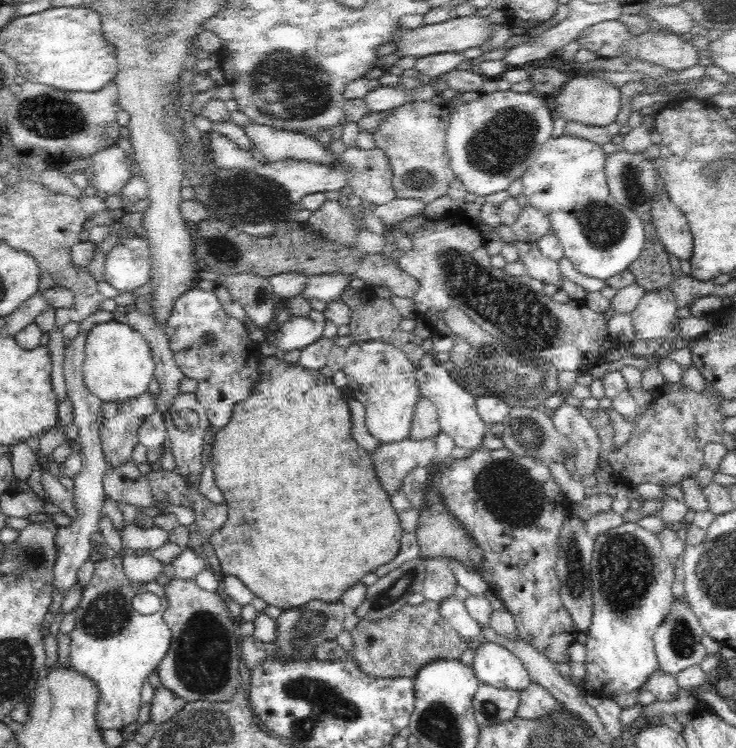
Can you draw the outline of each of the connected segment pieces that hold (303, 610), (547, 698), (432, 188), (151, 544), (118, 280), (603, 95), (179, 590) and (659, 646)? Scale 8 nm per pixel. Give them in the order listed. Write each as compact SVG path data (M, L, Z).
M315 600L307 602L302 606L291 608L282 612L276 618L276 652L272 656L266 656L268 661L294 662L304 659L316 659L313 655L313 648L317 644L336 640L336 637L344 629L344 617L346 606L341 600L336 602L324 602Z
M531 683L528 688L520 691L520 706L516 710L516 717L524 720L538 720L560 712L564 712L562 704L542 686Z
M412 101L382 119L373 134L373 141L388 158L393 174L391 183L397 198L414 198L427 205L447 196L450 182L455 178L445 145L449 118L448 108L442 104Z
M124 523L119 535L123 546L137 552L156 550L169 542L168 531L162 530L156 525L145 528L140 524Z
M140 236L122 238L108 252L105 265L105 281L122 294L150 282L152 264L147 240Z
M580 74L565 82L556 97L556 110L566 120L574 120L588 126L605 127L617 119L622 108L622 94L620 86L597 77L586 77Z
M176 576L163 589L168 601L163 619L172 631L172 644L157 667L161 686L186 702L232 700L234 692L238 693L236 686L241 684L241 645L239 636L234 636L238 622L231 616L223 595L200 588L195 579L186 581Z
M674 598L669 613L664 617L659 628L653 634L659 670L674 677L678 676L682 670L692 666L700 666L700 662L706 656L706 649L702 645L702 625L696 613L692 612L689 602L687 600L678 601L678 599L680 598Z

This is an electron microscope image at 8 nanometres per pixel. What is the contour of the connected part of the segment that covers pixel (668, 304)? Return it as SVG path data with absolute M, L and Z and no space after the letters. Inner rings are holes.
M668 285L645 292L631 312L636 338L662 341L673 331L670 321L678 308L676 296Z

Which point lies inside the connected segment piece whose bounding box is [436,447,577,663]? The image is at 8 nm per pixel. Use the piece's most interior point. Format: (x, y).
(510, 504)

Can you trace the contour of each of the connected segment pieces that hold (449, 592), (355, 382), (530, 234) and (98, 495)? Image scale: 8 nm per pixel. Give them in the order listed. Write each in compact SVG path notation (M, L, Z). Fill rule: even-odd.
M442 557L427 559L423 582L424 598L439 603L454 595L457 578Z
M382 341L353 343L345 352L346 364L342 371L347 378L346 390L352 398L359 400L365 406L365 423L368 432L380 444L387 445L408 438L415 406L421 396L417 383L417 370L400 349Z
M529 205L520 211L516 222L510 226L518 241L528 243L537 242L540 238L552 234L551 228L550 218Z
M83 331L79 332L78 336L71 340L70 346L65 347L65 358L63 361L63 375L65 378L65 385L67 388L67 398L71 400L73 406L73 426L77 427L77 440L78 446L81 446L79 449L80 456L82 456L83 470L76 477L72 479L69 483L69 486L72 488L73 494L73 504L77 510L77 517L71 522L67 527L58 527L57 533L55 536L55 543L57 548L57 557L54 565L54 588L61 590L66 596L68 590L76 583L76 572L80 570L83 562L86 562L90 558L92 551L90 535L98 531L98 521L99 516L102 514L101 508L105 499L105 492L102 486L102 481L106 470L108 470L106 464L106 457L104 456L104 451L102 451L101 444L101 424L98 423L98 418L100 418L100 406L102 401L94 394L92 394L88 387L85 385L83 379L83 362L85 359L85 345L87 342L87 334Z

